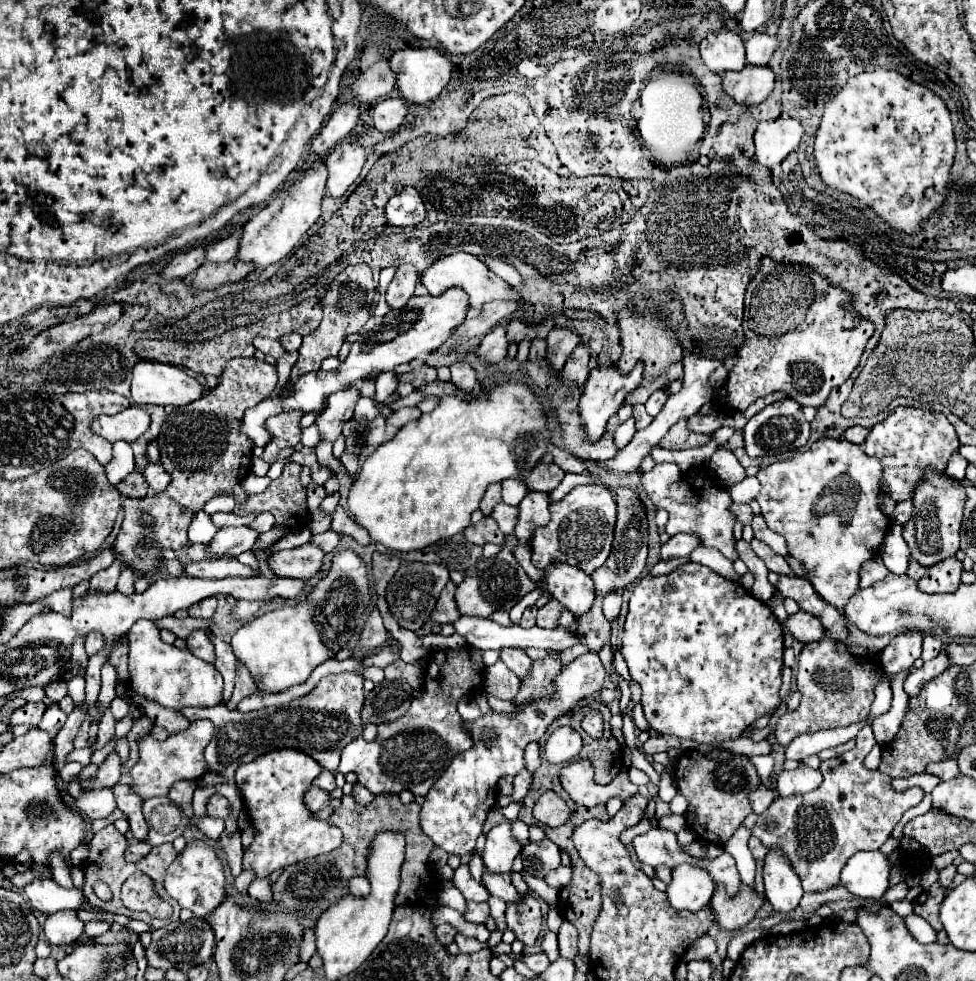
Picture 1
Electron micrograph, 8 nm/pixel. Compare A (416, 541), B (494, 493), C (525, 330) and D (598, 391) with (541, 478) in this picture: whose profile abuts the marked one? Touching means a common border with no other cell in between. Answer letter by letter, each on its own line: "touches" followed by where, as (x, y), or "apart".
A: touches (532, 469)
B: apart
C: apart
D: apart

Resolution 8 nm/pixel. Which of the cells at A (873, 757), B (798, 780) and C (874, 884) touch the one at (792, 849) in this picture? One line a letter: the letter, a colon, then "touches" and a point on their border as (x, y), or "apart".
A: touches (864, 759)
B: touches (805, 792)
C: touches (850, 857)

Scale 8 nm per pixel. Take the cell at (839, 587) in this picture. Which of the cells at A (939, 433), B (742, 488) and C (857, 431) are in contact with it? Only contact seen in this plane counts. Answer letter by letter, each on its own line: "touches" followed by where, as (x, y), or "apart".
A: touches (880, 464)
B: touches (760, 486)
C: touches (852, 442)

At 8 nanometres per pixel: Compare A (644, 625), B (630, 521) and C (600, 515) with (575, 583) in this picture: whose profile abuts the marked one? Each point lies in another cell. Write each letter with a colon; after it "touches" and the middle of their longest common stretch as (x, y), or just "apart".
A: apart
B: touches (593, 585)
C: touches (568, 564)

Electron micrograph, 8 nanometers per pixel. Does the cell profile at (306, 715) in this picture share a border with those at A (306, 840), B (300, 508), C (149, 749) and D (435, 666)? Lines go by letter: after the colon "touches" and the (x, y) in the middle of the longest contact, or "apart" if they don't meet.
A: touches (264, 755)
B: apart
C: touches (209, 742)
D: touches (342, 751)

